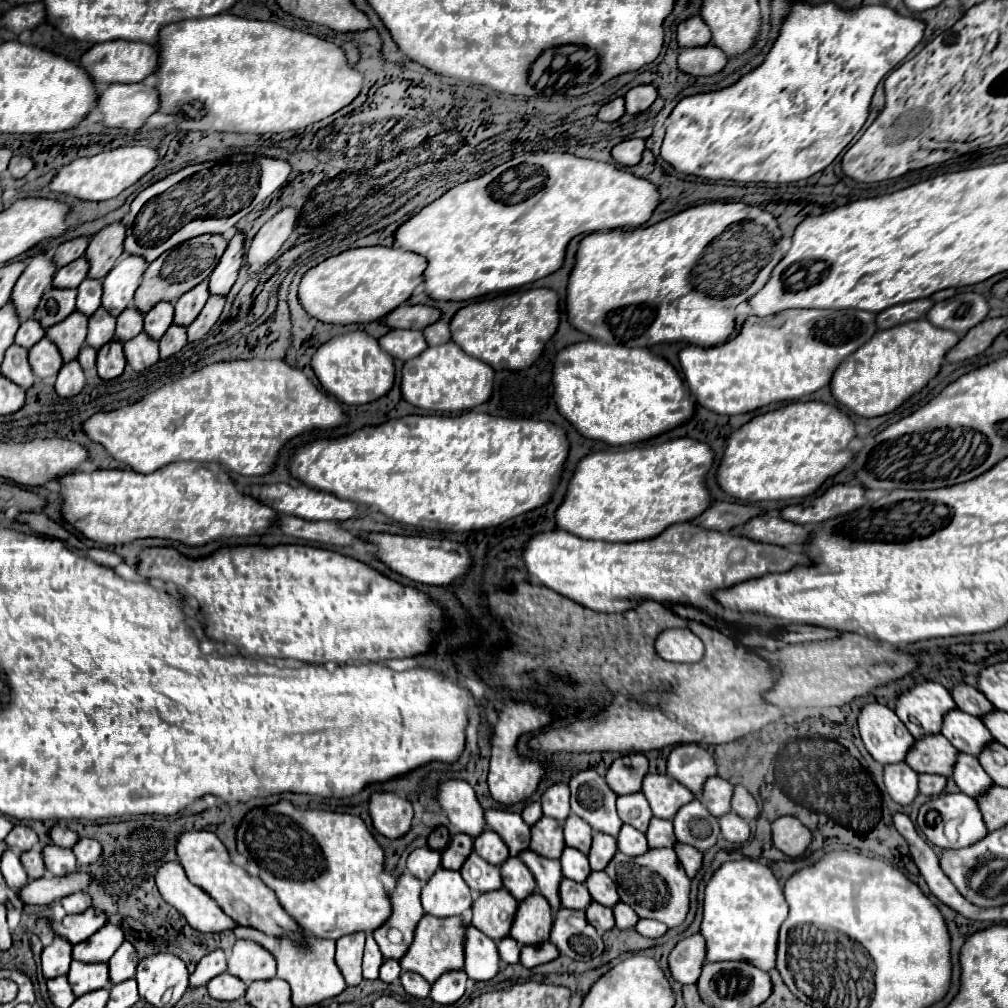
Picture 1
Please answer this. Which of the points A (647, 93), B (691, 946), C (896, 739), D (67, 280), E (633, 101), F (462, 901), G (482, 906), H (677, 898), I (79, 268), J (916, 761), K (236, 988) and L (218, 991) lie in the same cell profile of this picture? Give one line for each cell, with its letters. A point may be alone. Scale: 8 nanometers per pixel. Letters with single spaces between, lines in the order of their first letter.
A E
B
C
D I
F
G
H
J
K L

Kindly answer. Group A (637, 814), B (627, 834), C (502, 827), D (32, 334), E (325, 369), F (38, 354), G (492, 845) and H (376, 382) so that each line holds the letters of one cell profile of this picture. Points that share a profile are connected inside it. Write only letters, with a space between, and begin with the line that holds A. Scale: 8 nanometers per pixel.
A
B
C
D
E H
F
G

